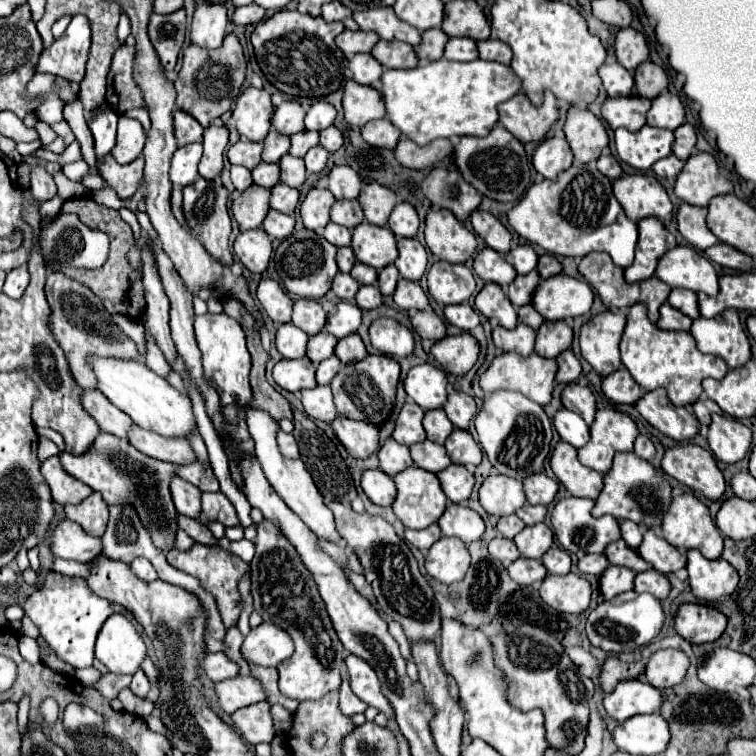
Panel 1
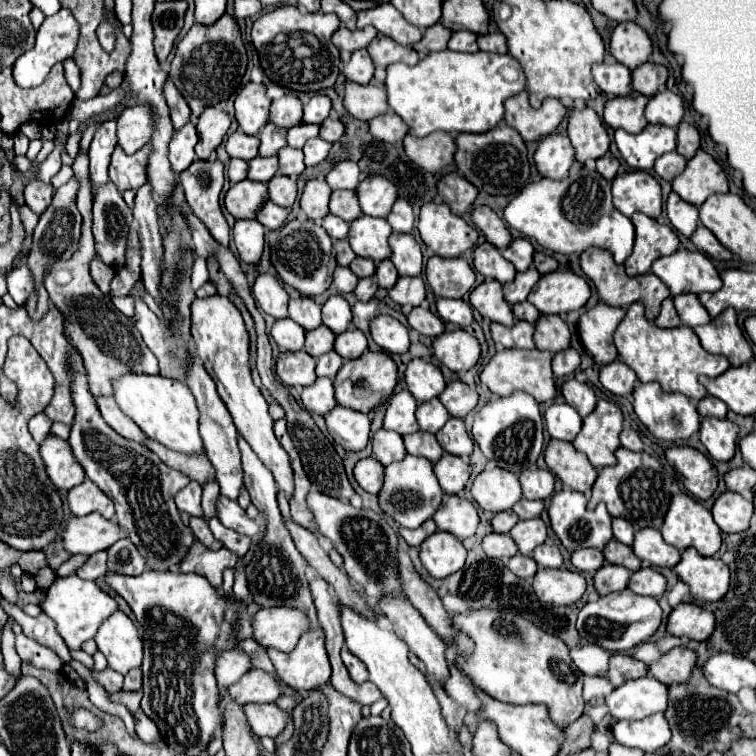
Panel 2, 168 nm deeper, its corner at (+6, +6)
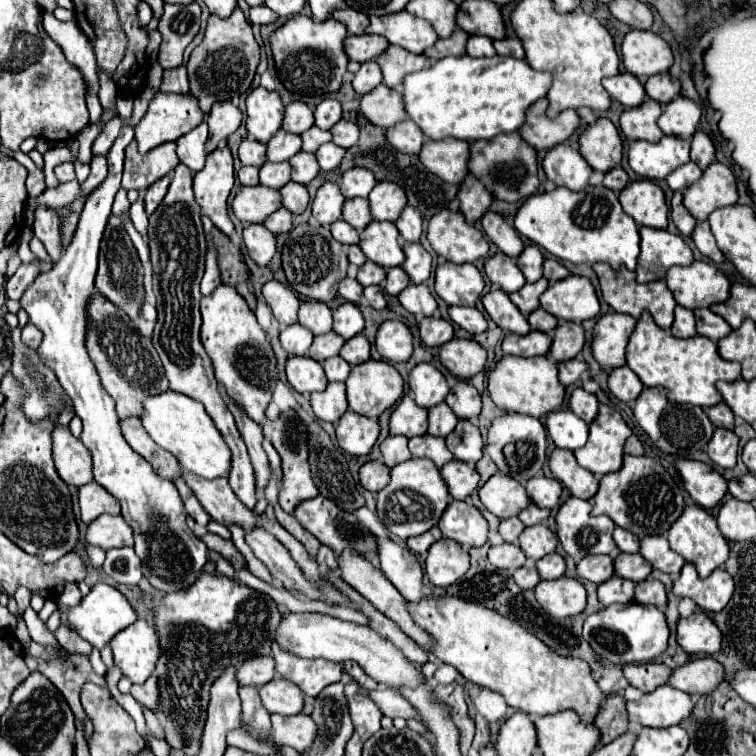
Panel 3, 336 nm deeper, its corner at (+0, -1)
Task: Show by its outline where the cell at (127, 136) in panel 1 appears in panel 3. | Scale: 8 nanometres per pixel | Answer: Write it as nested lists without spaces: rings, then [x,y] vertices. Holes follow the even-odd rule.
[[[157,93],[145,113],[145,117],[141,119],[141,123],[135,127],[135,139],[139,143],[139,151],[141,153],[147,153],[151,151],[153,147],[161,145],[161,143],[167,143],[167,141],[177,141],[183,133],[191,131],[193,127],[197,127],[203,119],[205,119],[205,113],[199,111],[199,103],[193,95],[179,95],[179,93]]]

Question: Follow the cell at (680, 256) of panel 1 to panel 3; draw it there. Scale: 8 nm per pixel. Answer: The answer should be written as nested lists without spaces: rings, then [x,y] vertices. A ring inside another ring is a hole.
[[[693,261],[687,267],[671,267],[665,277],[675,301],[685,309],[711,307],[729,297],[731,283],[705,261]]]

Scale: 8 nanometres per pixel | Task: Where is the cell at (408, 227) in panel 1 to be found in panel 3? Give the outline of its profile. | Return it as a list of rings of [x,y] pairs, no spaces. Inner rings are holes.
[[[405,207],[403,209],[403,215],[395,221],[401,237],[409,243],[415,243],[419,241],[421,237],[421,223],[423,223],[423,217],[421,217],[421,211],[415,209],[415,207]]]

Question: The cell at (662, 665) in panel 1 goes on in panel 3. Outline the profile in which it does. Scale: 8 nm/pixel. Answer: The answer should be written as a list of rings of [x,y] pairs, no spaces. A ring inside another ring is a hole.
[[[703,657],[675,669],[669,679],[669,685],[691,695],[693,693],[707,695],[715,691],[715,687],[723,681],[723,677],[725,677],[723,665],[711,657]]]

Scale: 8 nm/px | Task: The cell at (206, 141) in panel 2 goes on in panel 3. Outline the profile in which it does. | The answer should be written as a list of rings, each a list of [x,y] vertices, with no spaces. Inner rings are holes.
[[[231,101],[215,103],[207,117],[207,123],[209,123],[207,153],[221,147],[227,141],[227,137],[237,131],[237,127],[241,125],[241,119],[243,119],[241,109],[237,105],[233,105]]]

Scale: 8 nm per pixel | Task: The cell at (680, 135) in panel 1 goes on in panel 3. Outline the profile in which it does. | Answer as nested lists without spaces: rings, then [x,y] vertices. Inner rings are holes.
[[[697,131],[691,141],[691,161],[697,163],[703,171],[715,161],[715,145],[711,137],[703,131]]]

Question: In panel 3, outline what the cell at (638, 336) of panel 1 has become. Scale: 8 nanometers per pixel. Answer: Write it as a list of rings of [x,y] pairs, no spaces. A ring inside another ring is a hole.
[[[647,311],[641,313],[637,327],[629,339],[627,365],[645,387],[665,387],[669,389],[671,401],[695,403],[705,409],[723,401],[715,387],[717,381],[735,381],[741,377],[741,365],[721,359],[717,345],[711,339],[701,335],[677,339],[669,331],[657,327]]]

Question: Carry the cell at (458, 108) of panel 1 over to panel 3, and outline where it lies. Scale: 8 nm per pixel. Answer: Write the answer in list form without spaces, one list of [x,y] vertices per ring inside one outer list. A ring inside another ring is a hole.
[[[469,55],[463,57],[445,57],[439,59],[433,67],[411,73],[405,77],[403,83],[403,99],[409,117],[421,127],[425,137],[429,139],[445,139],[455,137],[465,141],[479,141],[479,139],[493,139],[501,133],[513,133],[525,123],[527,109],[541,97],[547,95],[553,81],[553,73],[535,71],[525,59],[515,57],[483,57],[475,59]]]

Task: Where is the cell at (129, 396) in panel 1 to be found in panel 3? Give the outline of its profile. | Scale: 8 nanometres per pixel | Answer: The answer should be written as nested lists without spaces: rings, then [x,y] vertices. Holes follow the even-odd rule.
[[[167,391],[163,395],[147,397],[145,415],[141,417],[149,437],[163,449],[171,451],[185,471],[191,471],[205,479],[217,479],[229,475],[231,469],[231,451],[219,431],[213,427],[211,417],[203,411],[201,403],[195,403],[191,397]]]

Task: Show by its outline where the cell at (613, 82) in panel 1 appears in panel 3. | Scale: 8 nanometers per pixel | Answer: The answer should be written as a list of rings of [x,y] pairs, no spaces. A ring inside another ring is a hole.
[[[619,73],[615,77],[609,77],[603,81],[603,85],[609,95],[625,107],[639,107],[647,97],[643,83],[631,73]]]

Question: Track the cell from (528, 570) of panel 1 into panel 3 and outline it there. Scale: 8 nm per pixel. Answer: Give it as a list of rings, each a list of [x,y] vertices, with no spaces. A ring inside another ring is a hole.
[[[527,567],[517,569],[515,575],[513,575],[513,579],[515,579],[515,583],[517,583],[519,587],[525,587],[525,591],[527,591],[527,589],[533,589],[533,587],[541,581],[539,573],[537,573],[535,569],[527,569]]]

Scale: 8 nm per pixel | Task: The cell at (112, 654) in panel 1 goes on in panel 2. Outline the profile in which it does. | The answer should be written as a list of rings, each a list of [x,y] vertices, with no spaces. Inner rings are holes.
[[[115,610],[97,630],[97,648],[105,654],[109,668],[127,674],[131,668],[141,666],[143,642],[129,616]]]

